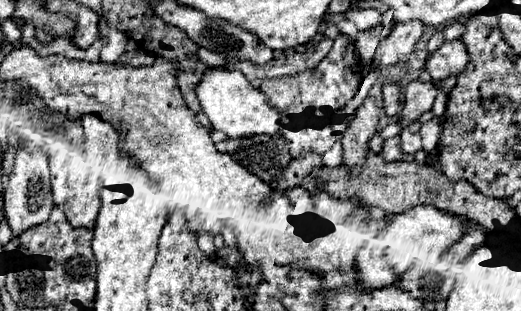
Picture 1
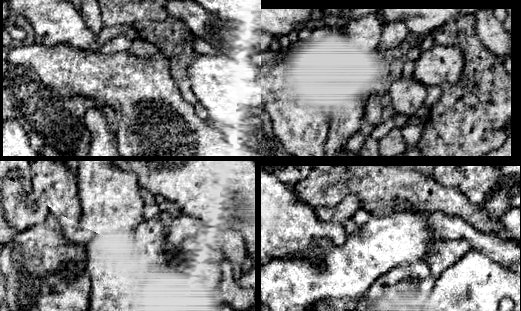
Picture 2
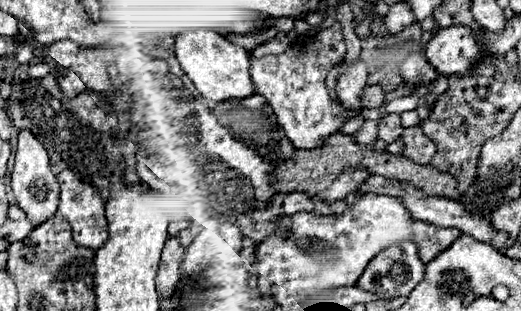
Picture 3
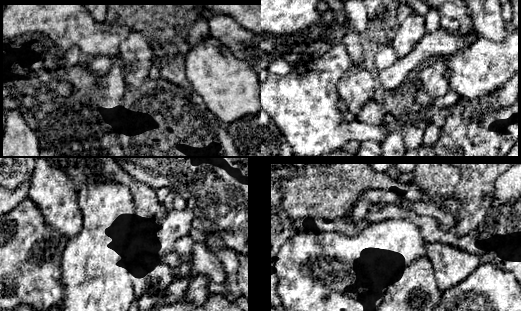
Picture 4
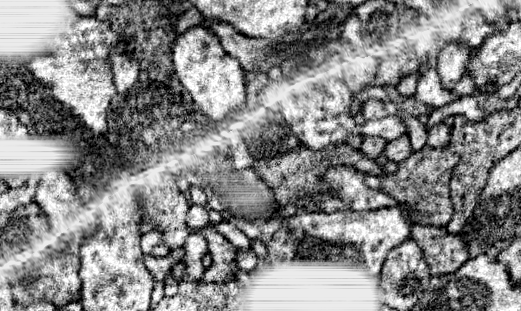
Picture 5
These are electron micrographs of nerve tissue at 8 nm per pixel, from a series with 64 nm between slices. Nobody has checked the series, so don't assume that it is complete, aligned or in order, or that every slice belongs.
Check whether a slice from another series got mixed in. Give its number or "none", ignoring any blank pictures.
none

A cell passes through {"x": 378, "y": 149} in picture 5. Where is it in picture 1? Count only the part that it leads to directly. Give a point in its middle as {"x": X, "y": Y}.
{"x": 391, "y": 151}

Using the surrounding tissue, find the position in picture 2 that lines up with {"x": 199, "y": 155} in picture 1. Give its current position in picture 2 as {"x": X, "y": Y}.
{"x": 204, "y": 151}

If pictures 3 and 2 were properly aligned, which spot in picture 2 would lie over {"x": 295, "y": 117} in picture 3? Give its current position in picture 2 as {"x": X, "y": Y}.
{"x": 290, "y": 130}

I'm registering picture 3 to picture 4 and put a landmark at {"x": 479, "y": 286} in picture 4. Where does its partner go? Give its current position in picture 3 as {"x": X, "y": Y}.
{"x": 456, "y": 259}

